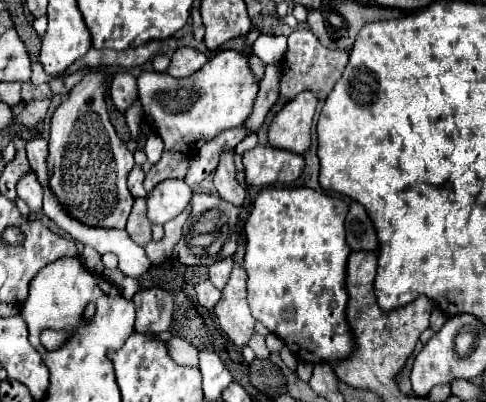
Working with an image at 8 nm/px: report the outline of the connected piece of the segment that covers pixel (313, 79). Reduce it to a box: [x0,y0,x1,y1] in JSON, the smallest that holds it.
[279,28,349,102]

